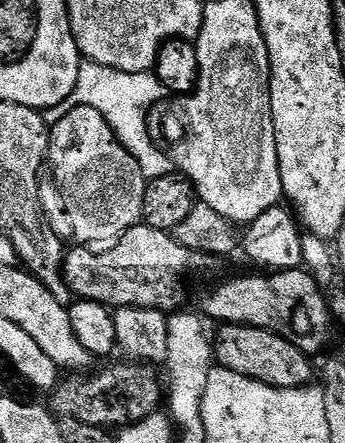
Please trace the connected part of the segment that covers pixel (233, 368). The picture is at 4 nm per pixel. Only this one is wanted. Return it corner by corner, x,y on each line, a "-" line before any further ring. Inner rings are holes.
226,324
219,330
214,336
214,360
219,367
275,388
302,388
313,383
314,364
308,361
309,353
298,350
276,332
245,324

